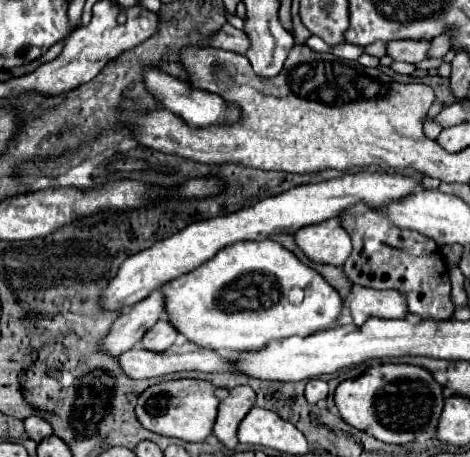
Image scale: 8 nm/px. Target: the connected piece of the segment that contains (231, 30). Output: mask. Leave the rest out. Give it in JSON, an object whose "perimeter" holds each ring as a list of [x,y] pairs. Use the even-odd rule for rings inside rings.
{"perimeter":[[[223,25],[223,29],[211,39],[211,47],[219,47],[225,51],[233,51],[233,53],[241,53],[245,55],[245,51],[249,49],[249,41],[247,35],[239,29],[235,29],[233,25]]]}

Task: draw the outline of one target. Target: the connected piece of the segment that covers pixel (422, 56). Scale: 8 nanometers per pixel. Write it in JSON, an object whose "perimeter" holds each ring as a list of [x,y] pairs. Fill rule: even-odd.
{"perimeter":[[[431,39],[389,41],[389,45],[387,45],[387,53],[395,61],[407,61],[407,63],[421,63],[421,61],[425,61],[429,49],[431,49]]]}

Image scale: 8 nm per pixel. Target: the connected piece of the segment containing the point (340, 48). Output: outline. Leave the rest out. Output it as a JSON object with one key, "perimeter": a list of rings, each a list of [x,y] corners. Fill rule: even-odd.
{"perimeter":[[[343,41],[343,43],[339,43],[339,45],[335,45],[335,47],[331,47],[331,45],[327,45],[327,51],[329,53],[333,53],[333,55],[337,55],[337,57],[343,57],[343,59],[359,59],[359,55],[363,53],[363,45],[355,45],[355,43],[347,43],[347,41]]]}

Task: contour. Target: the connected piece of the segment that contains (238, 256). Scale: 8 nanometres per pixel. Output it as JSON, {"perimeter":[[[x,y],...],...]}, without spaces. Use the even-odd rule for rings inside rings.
{"perimeter":[[[271,239],[227,245],[191,273],[165,285],[163,293],[167,295],[165,313],[169,323],[189,341],[217,353],[263,349],[267,341],[293,335],[307,337],[333,327],[343,309],[343,299],[335,287]],[[293,287],[301,287],[305,293],[299,305],[289,301]]]}

